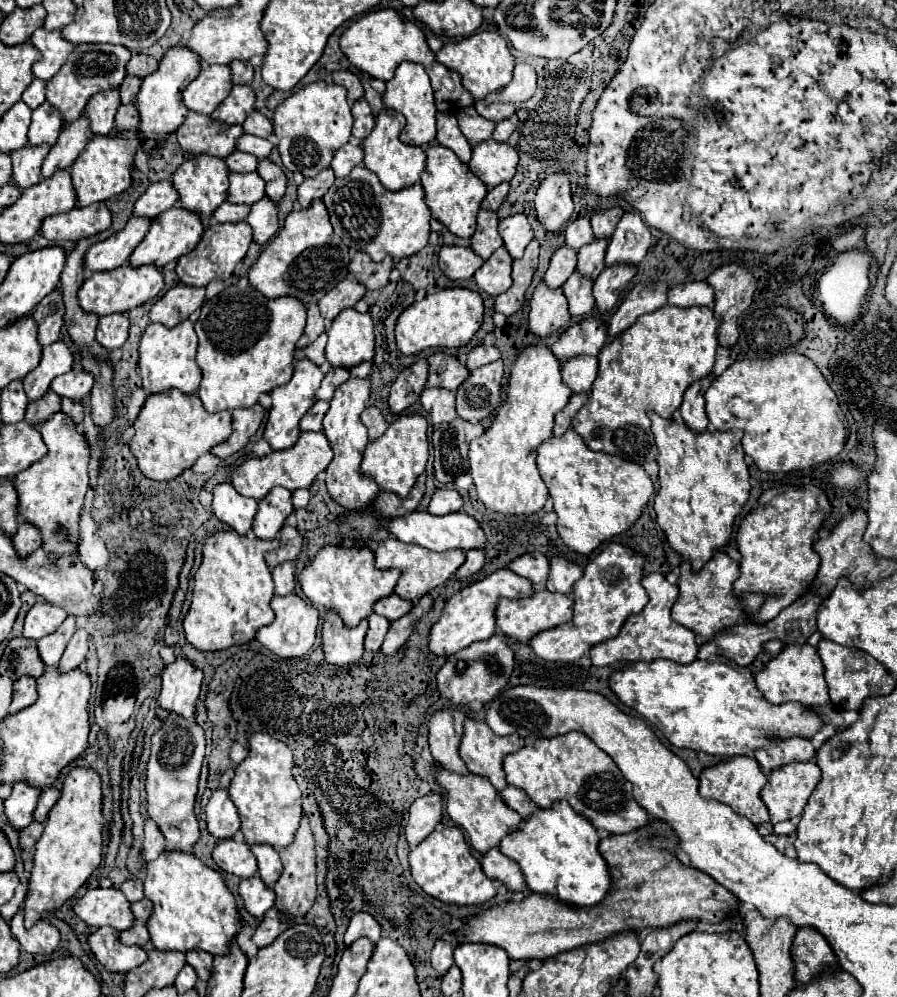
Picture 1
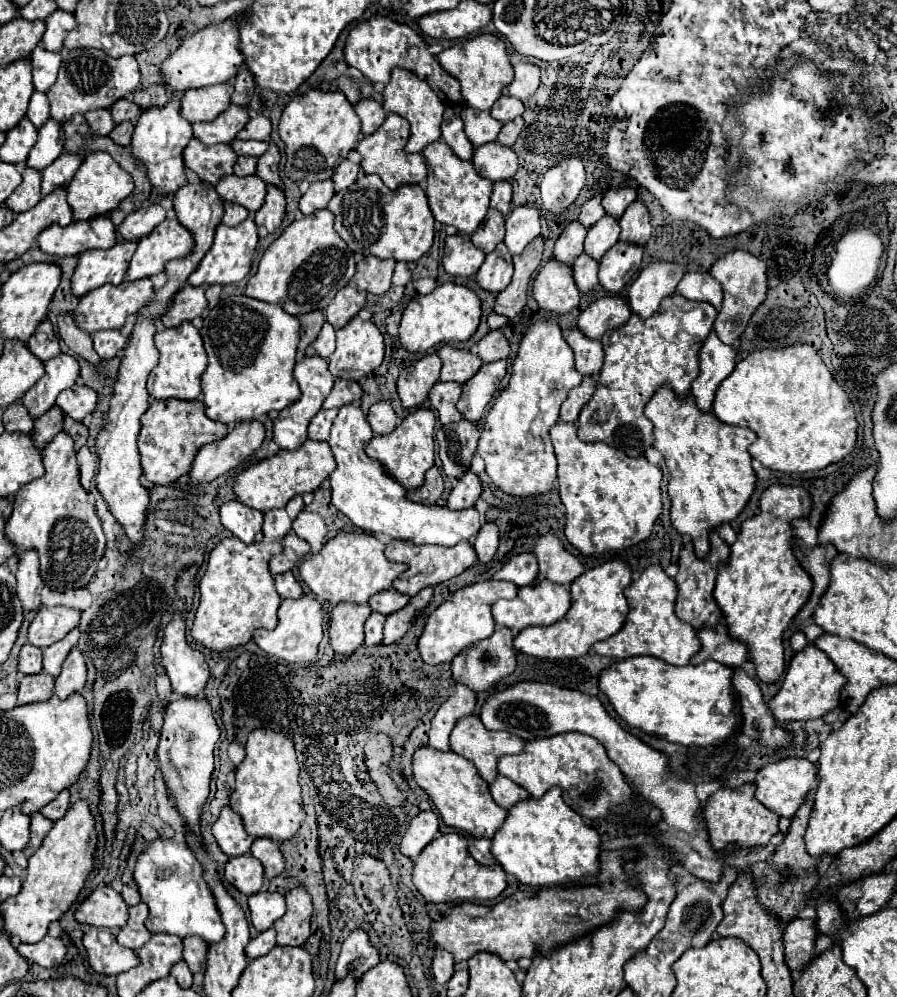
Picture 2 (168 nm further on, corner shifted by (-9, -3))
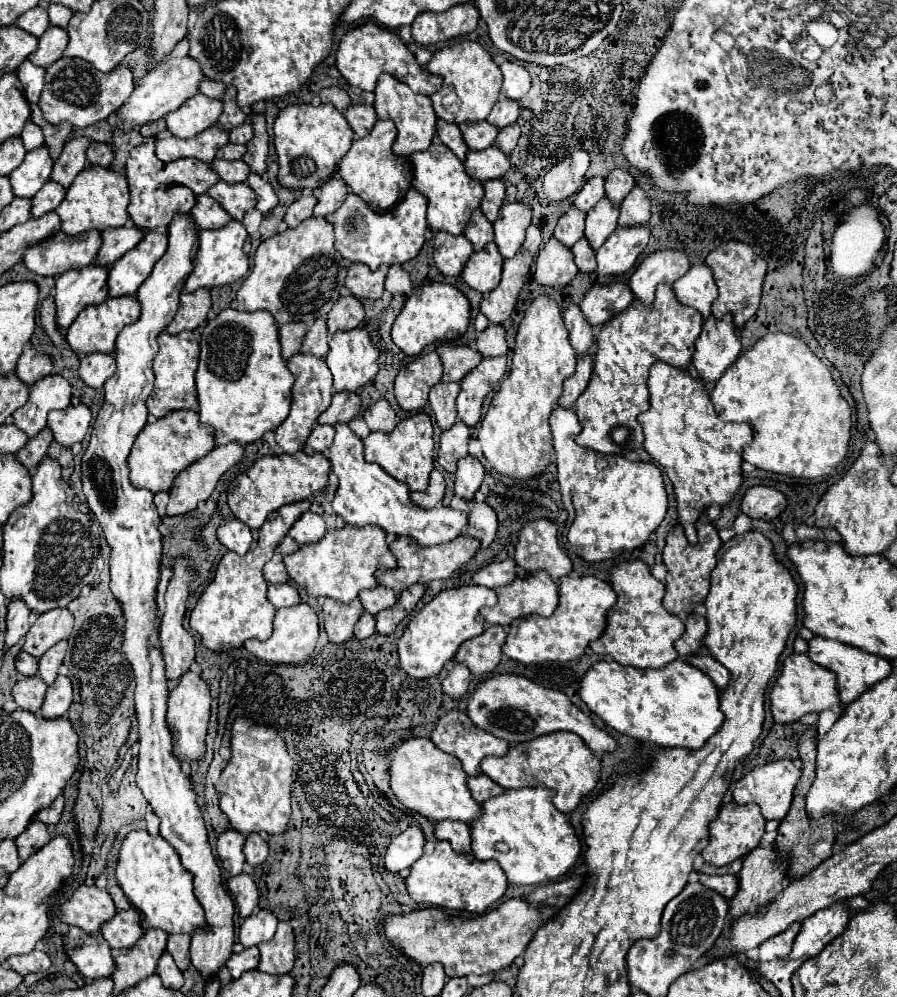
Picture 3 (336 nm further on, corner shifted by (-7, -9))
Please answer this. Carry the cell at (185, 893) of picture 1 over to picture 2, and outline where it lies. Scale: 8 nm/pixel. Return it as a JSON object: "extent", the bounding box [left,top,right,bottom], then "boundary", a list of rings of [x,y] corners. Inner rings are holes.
{"extent":[133,839,225,943],"boundary":[[[173,839],[151,841],[137,855],[133,879],[141,901],[149,905],[145,927],[151,933],[171,933],[181,939],[187,935],[199,935],[207,943],[217,943],[223,939],[225,927],[215,907],[215,899],[203,879],[203,867],[185,843],[175,843]]]}

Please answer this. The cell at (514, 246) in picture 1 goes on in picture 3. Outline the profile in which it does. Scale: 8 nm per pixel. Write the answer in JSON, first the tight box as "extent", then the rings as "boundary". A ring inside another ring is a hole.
{"extent":[495,203,531,257],"boundary":[[[507,203],[501,207],[495,227],[495,243],[503,257],[513,257],[525,241],[527,227],[531,225],[531,209],[523,203]]]}

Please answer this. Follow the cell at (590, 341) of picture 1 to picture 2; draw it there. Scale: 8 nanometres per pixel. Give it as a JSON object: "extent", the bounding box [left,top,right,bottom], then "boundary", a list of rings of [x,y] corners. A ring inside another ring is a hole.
{"extent":[577,295,631,339],"boundary":[[[607,295],[593,301],[587,309],[583,309],[577,319],[577,325],[587,337],[601,339],[605,331],[621,327],[629,317],[631,317],[631,311],[625,299],[617,295]]]}

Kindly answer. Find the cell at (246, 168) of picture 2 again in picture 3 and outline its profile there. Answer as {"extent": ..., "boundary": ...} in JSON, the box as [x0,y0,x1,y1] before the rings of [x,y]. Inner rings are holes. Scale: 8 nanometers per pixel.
{"extent":[213,159,251,183],"boundary":[[[215,159],[213,169],[219,173],[219,177],[227,183],[243,183],[247,181],[251,169],[245,161],[225,161],[225,159]]]}

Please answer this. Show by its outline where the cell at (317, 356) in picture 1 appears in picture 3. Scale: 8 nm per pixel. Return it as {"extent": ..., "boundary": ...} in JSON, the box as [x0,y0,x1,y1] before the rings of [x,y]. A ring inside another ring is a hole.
{"extent":[301,317,329,357],"boundary":[[[319,317],[313,327],[307,331],[307,337],[303,341],[301,351],[307,351],[315,357],[325,357],[329,351],[329,333],[327,333],[327,321]]]}

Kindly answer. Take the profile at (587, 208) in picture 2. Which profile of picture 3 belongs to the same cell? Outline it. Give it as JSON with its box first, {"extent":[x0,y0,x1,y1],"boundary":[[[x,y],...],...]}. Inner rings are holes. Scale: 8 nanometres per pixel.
{"extent":[575,177,605,213],"boundary":[[[593,177],[589,179],[583,189],[575,195],[575,207],[583,213],[589,213],[603,197],[605,197],[605,189],[603,189],[603,177]]]}

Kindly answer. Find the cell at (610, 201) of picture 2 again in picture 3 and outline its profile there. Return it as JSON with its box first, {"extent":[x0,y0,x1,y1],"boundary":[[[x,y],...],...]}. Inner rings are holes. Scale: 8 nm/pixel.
{"extent":[605,169,635,205],"boundary":[[[615,169],[605,179],[605,197],[609,197],[611,203],[619,205],[627,197],[627,193],[631,193],[633,187],[635,187],[635,179],[631,177],[631,173],[623,169]]]}

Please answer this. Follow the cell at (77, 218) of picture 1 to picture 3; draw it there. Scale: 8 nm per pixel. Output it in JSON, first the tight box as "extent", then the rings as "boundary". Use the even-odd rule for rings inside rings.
{"extent":[23,229,101,275],"boundary":[[[91,229],[87,235],[69,237],[59,231],[49,239],[31,245],[25,251],[23,263],[39,275],[61,275],[69,269],[79,269],[95,263],[101,249],[101,233]]]}

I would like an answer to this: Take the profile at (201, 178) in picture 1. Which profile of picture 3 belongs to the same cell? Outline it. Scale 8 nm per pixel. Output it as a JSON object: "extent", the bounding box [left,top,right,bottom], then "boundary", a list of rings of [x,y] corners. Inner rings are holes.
{"extent":[83,213,235,981],"boundary":[[[179,213],[169,225],[169,249],[155,263],[153,273],[139,287],[137,299],[141,301],[141,317],[127,325],[115,347],[117,371],[105,383],[105,405],[97,413],[89,447],[83,455],[83,493],[95,517],[99,519],[105,539],[111,547],[111,591],[121,601],[125,613],[125,635],[123,635],[123,653],[127,663],[133,667],[137,679],[135,689],[135,711],[139,721],[139,771],[137,785],[153,807],[155,815],[161,819],[161,837],[169,841],[181,857],[185,869],[193,873],[195,895],[205,909],[207,929],[197,931],[191,939],[191,963],[203,975],[205,981],[211,981],[227,963],[235,945],[235,903],[231,895],[221,885],[221,871],[217,859],[207,841],[207,829],[203,825],[203,815],[195,803],[197,795],[191,789],[189,777],[183,775],[181,763],[171,753],[171,733],[165,723],[167,711],[167,677],[165,665],[159,653],[157,643],[157,603],[155,591],[159,583],[159,559],[161,559],[161,517],[153,505],[153,493],[141,487],[131,485],[127,457],[133,447],[135,437],[147,423],[147,405],[145,399],[153,389],[153,359],[159,353],[157,335],[165,331],[179,309],[179,295],[185,287],[187,277],[193,271],[193,261],[199,251],[199,227],[195,225],[189,213]]]}

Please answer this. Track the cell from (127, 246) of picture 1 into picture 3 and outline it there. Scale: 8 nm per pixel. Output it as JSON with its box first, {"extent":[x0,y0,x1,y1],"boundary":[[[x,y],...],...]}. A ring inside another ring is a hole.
{"extent":[55,265,109,331],"boundary":[[[87,265],[83,269],[71,269],[63,273],[55,283],[57,321],[65,331],[79,311],[89,303],[103,303],[107,299],[109,271],[103,265]]]}

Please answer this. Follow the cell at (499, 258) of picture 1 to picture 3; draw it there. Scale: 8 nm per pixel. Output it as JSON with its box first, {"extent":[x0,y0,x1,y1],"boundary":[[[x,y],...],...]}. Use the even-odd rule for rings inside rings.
{"extent":[461,243,503,293],"boundary":[[[489,243],[483,251],[473,253],[467,267],[461,273],[461,279],[479,293],[489,293],[499,285],[501,281],[501,269],[503,269],[503,257],[497,251],[495,243]]]}

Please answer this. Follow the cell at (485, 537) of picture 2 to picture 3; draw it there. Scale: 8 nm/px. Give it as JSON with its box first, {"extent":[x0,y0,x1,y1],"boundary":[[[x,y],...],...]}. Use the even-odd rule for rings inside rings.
{"extent":[467,501,497,549],"boundary":[[[471,501],[469,505],[471,505],[471,515],[469,515],[467,533],[479,539],[481,549],[487,549],[497,535],[497,515],[487,503]]]}

